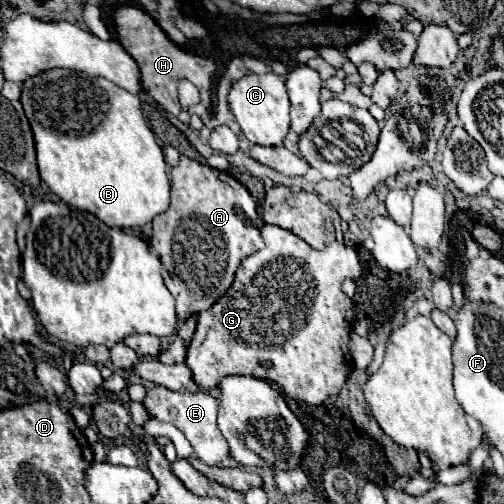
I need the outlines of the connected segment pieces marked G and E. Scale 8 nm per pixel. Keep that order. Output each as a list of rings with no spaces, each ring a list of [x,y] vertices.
[[[264,225],[262,239],[266,247],[246,257],[236,271],[232,287],[208,311],[198,315],[198,327],[186,355],[186,365],[202,391],[214,389],[226,375],[250,375],[276,383],[296,401],[320,405],[326,397],[342,391],[346,377],[352,371],[348,341],[354,309],[340,287],[344,279],[360,279],[362,267],[358,255],[338,241],[332,241],[324,251],[316,251],[294,233],[276,225]]]
[[[150,387],[146,391],[146,399],[142,401],[148,415],[176,425],[190,445],[196,451],[196,457],[208,465],[220,465],[228,457],[228,443],[224,435],[216,427],[216,413],[218,413],[218,399],[214,399],[208,393],[182,393],[182,391],[170,391],[166,387]]]

